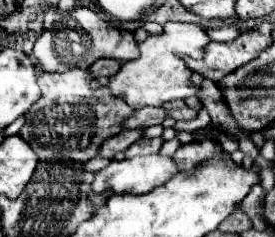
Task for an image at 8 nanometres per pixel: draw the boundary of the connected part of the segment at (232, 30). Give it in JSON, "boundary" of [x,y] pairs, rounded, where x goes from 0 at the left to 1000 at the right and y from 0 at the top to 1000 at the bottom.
{"boundary":[[[855,97],[811,105],[796,118],[753,118],[756,148],[767,148],[775,173],[833,173],[833,165],[862,165],[862,148],[876,139],[876,122]]]}

